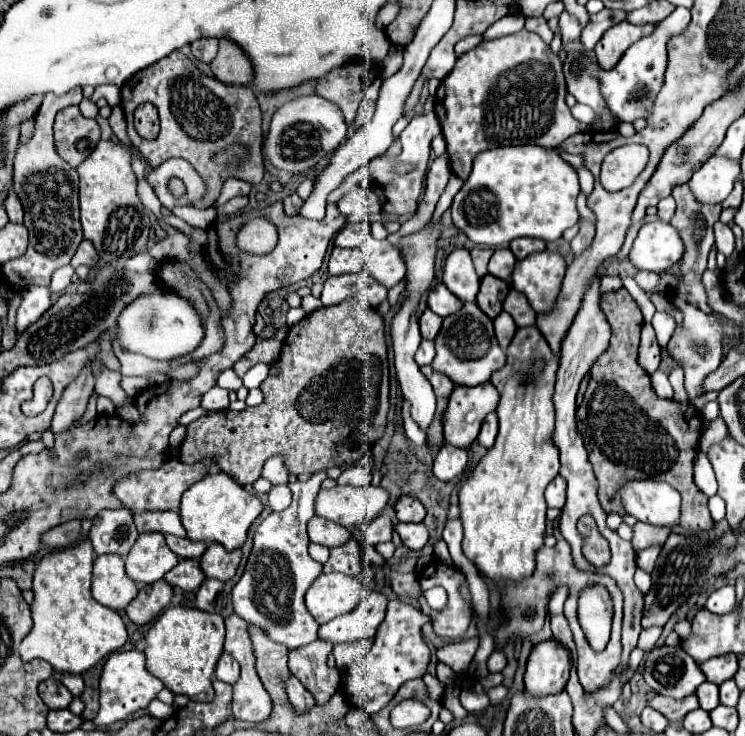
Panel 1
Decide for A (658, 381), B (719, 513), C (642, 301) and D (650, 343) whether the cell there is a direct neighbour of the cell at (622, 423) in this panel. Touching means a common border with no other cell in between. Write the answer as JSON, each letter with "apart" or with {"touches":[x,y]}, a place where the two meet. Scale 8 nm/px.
{"A":{"touches":[656,393]},"B":{"touches":[709,510]},"C":{"touches":[635,302]},"D":{"touches":[637,352]}}

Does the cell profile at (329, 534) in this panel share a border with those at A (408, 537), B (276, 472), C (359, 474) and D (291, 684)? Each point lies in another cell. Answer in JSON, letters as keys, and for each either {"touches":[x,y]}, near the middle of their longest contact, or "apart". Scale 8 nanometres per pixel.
{"A":"apart","B":"apart","C":"apart","D":"apart"}

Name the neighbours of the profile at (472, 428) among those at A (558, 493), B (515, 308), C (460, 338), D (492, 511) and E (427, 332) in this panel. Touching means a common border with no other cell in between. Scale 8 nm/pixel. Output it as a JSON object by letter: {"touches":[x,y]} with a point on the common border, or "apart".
{"A":"apart","B":"apart","C":{"touches":[473,385]},"D":{"touches":[498,393]},"E":"apart"}

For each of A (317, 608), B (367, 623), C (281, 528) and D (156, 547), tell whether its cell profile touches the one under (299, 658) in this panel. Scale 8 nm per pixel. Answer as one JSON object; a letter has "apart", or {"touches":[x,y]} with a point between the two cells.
{"A":"apart","B":{"touches":[325,640]},"C":{"touches":[304,645]},"D":"apart"}

